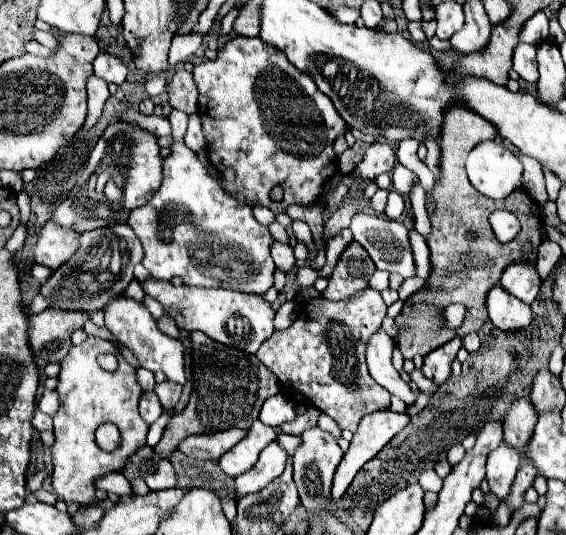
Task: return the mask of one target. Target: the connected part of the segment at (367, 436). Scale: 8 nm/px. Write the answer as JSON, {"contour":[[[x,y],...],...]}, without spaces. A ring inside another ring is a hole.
{"contour":[[[378,411],[378,413],[372,413],[372,415],[366,415],[366,417],[364,417],[364,421],[358,425],[358,431],[354,433],[354,437],[352,437],[352,441],[350,441],[348,451],[344,453],[344,457],[342,457],[338,469],[336,469],[334,483],[332,483],[332,491],[330,491],[330,501],[338,501],[338,499],[346,493],[346,489],[348,489],[348,485],[352,483],[354,475],[356,475],[370,459],[374,459],[374,457],[378,455],[378,451],[380,451],[394,435],[398,435],[398,433],[408,425],[408,421],[410,421],[410,417],[408,417],[406,413],[392,413],[392,411]]]}

